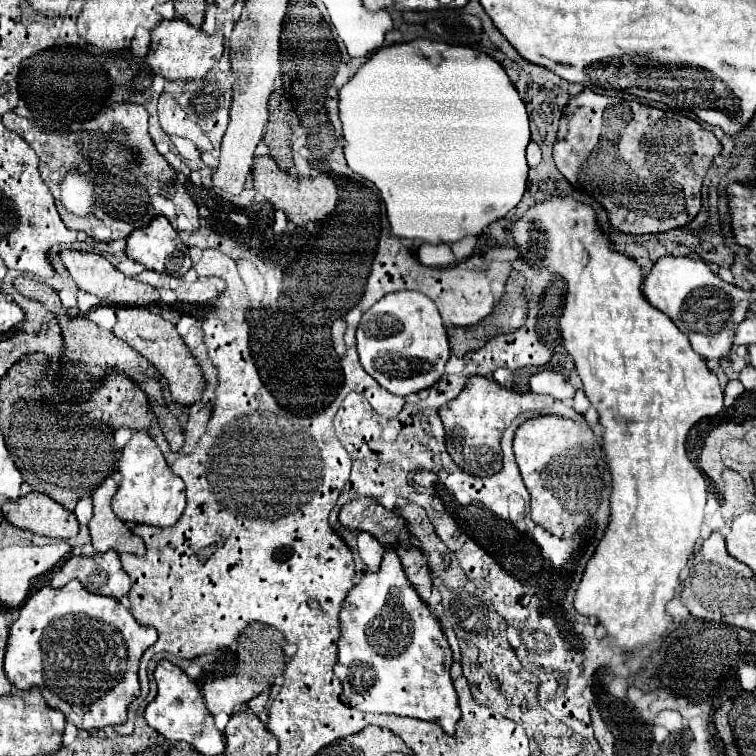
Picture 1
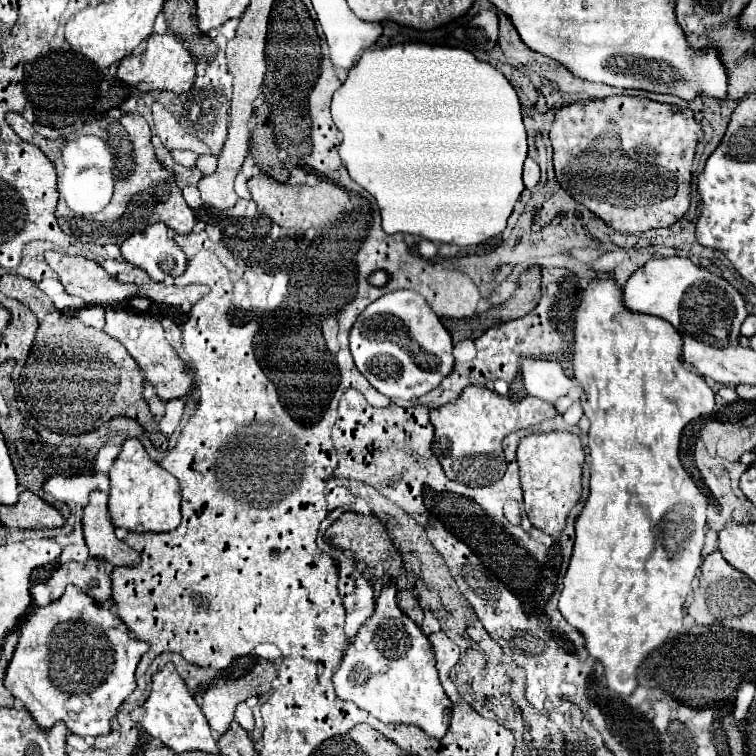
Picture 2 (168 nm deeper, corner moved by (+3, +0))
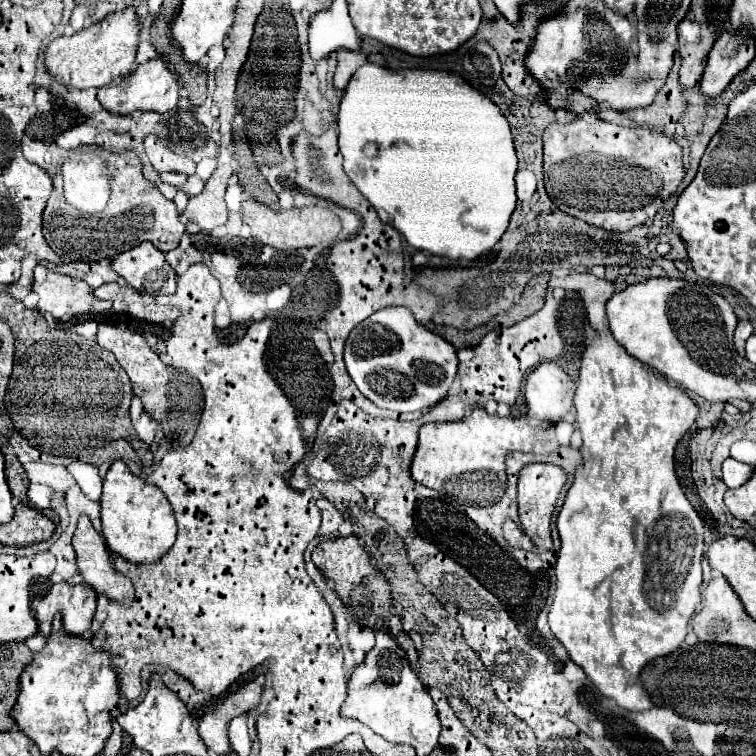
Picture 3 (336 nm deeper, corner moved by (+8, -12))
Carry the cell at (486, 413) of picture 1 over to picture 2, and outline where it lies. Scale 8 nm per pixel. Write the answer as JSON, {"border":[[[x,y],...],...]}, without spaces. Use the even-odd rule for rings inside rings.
{"border":[[[466,386],[458,400],[430,410],[430,422],[436,428],[432,450],[450,480],[466,486],[488,486],[500,480],[506,472],[502,440],[510,432],[538,424],[554,414],[556,410],[552,404],[532,396],[526,396],[520,402],[512,402],[510,398],[500,396],[490,388]]]}

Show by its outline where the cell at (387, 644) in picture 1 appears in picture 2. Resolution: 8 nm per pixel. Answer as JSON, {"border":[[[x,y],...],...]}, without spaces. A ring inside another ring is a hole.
{"border":[[[394,580],[380,590],[374,614],[350,640],[332,682],[342,700],[354,702],[382,722],[414,724],[432,738],[442,738],[450,728],[452,702],[438,680],[434,648],[422,628],[398,608]]]}

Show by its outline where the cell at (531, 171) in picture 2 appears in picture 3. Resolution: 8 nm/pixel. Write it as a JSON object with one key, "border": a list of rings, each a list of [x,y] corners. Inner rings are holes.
{"border":[[[531,170],[517,172],[515,186],[517,186],[517,198],[519,200],[531,200],[531,196],[535,194],[535,174]]]}

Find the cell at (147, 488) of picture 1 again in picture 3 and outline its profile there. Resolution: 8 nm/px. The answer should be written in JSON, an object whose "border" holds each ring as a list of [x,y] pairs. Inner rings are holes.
{"border":[[[121,460],[109,466],[103,480],[101,522],[107,548],[133,564],[157,562],[159,556],[165,556],[169,552],[177,534],[173,508],[165,494],[157,486],[147,484],[139,476],[133,476]]]}

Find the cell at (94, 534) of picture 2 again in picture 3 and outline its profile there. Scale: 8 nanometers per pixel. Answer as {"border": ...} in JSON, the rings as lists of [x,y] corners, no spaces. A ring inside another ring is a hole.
{"border":[[[87,516],[79,518],[79,524],[77,524],[77,530],[73,534],[71,544],[73,544],[75,556],[77,556],[77,568],[79,568],[81,576],[83,576],[83,584],[93,588],[97,592],[97,596],[105,594],[109,600],[115,600],[121,606],[131,606],[131,602],[135,598],[133,584],[125,576],[115,572],[115,568],[111,566],[111,552],[105,546],[103,536],[93,528],[93,524],[91,524],[91,520]]]}

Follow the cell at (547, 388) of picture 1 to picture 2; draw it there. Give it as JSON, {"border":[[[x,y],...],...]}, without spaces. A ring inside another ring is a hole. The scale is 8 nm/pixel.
{"border":[[[522,360],[524,388],[530,396],[536,396],[546,402],[556,402],[560,396],[566,396],[574,386],[558,362],[550,360]]]}

